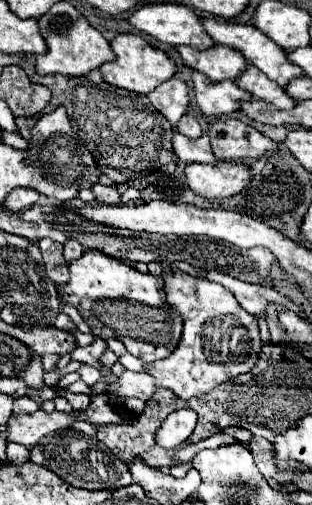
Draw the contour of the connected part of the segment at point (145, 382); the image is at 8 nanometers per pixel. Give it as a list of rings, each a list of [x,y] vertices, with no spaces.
[[[124,371],[116,381],[116,395],[124,395],[124,399],[138,397],[138,399],[146,401],[152,397],[154,391],[156,391],[154,379],[152,379],[152,375],[146,375],[146,373]]]

